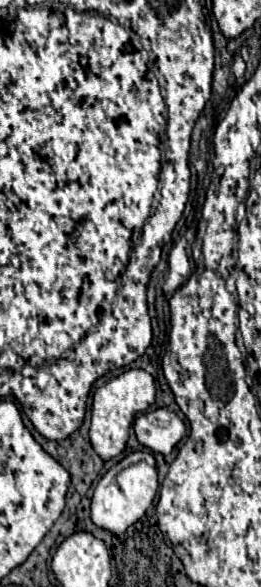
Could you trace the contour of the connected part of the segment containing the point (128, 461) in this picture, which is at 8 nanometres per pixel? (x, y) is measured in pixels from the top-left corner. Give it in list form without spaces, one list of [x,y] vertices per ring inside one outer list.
[[[147,451],[129,453],[115,467],[111,467],[97,483],[95,493],[91,497],[91,521],[109,533],[127,531],[133,523],[137,523],[145,515],[145,511],[155,499],[157,487],[159,487],[157,467],[155,467],[153,453]]]

